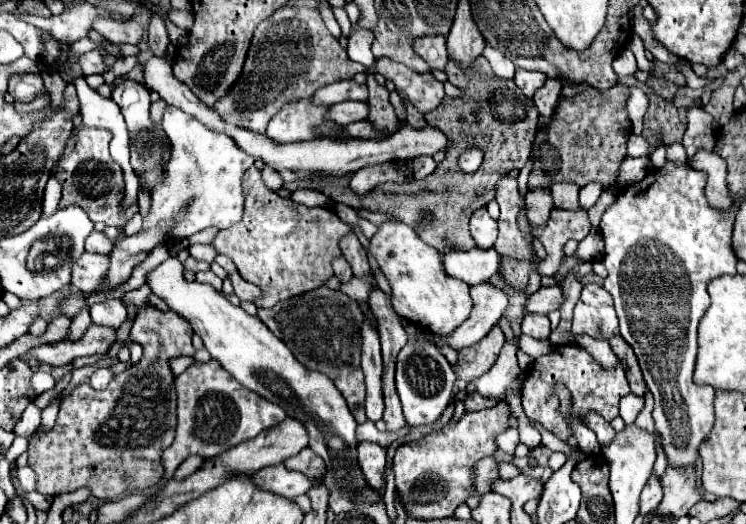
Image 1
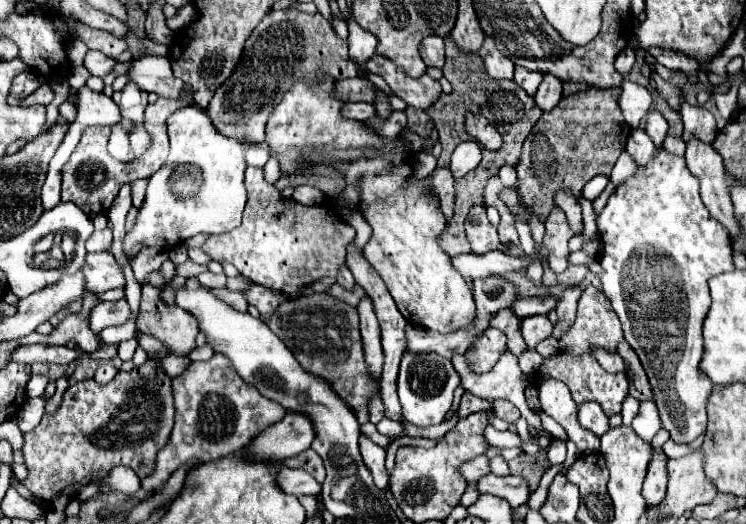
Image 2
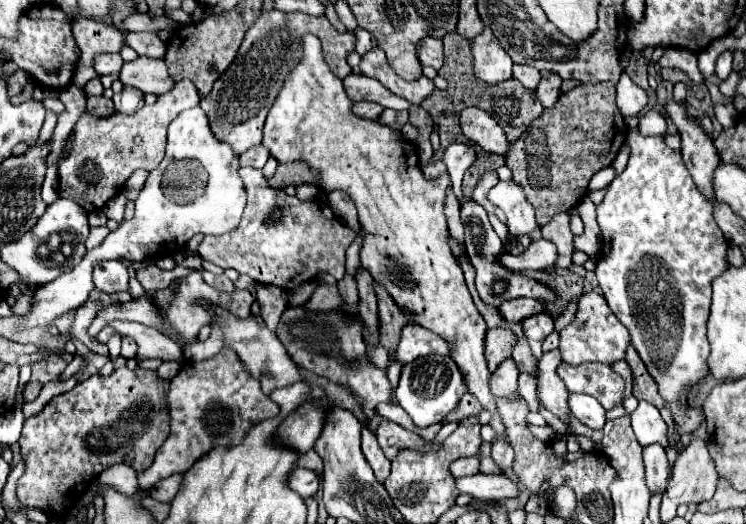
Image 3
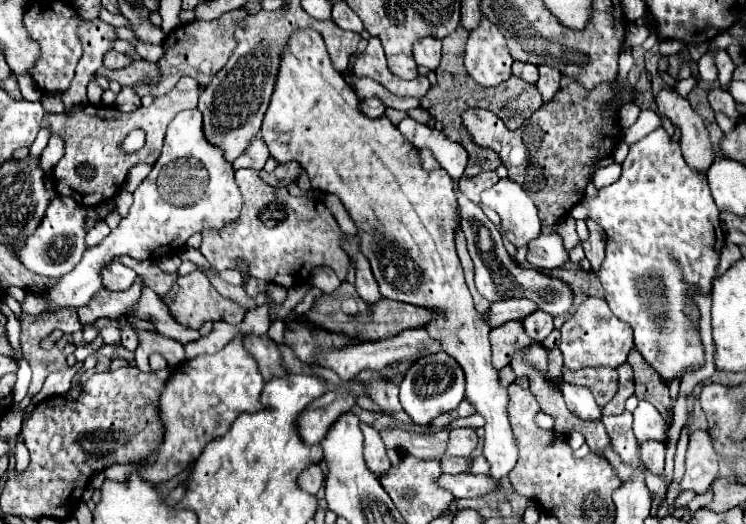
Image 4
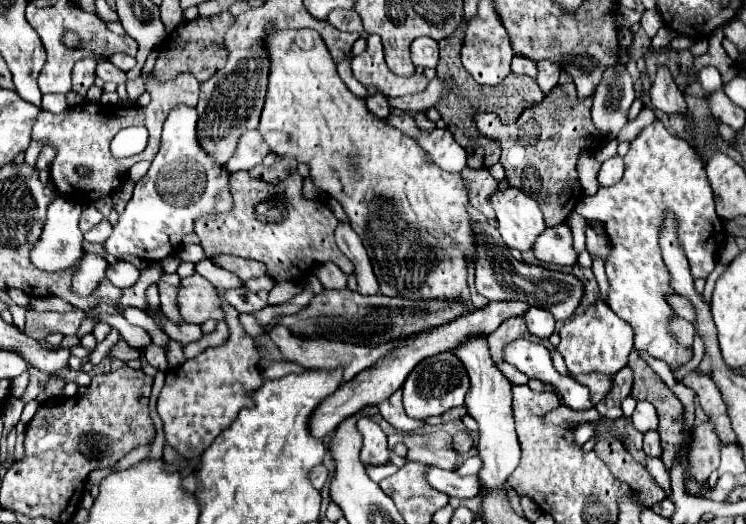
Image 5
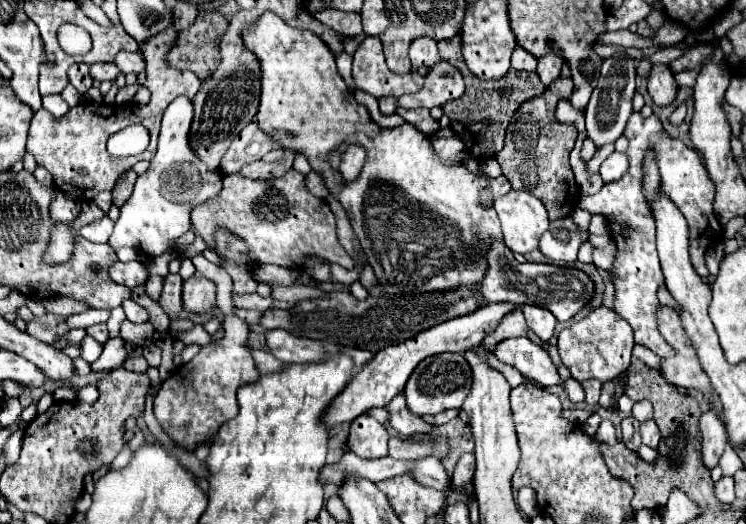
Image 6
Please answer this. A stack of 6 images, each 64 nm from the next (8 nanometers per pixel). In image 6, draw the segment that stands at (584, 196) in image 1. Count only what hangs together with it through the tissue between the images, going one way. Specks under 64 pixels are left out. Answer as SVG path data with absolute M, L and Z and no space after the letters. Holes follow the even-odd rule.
M614 152L612 156L608 156L602 166L600 166L600 176L602 180L608 184L608 182L616 182L618 178L624 176L624 172L628 170L629 161L626 158L626 154L620 154L620 152Z

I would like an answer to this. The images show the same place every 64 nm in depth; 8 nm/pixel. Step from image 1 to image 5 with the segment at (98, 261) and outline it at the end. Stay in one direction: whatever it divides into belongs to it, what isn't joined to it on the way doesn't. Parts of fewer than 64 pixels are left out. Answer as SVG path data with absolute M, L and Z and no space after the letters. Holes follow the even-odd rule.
M114 262L106 268L106 278L120 290L136 284L138 276L140 276L140 270L128 262Z

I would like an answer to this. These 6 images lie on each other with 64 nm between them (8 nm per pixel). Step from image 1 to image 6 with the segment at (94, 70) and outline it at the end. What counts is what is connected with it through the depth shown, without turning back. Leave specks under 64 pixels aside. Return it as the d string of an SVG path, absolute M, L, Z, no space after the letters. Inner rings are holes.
M120 52L120 54L114 58L114 64L116 64L124 74L128 74L128 72L140 72L140 70L144 70L144 66L146 66L146 62L142 60L140 54L130 54L130 52Z

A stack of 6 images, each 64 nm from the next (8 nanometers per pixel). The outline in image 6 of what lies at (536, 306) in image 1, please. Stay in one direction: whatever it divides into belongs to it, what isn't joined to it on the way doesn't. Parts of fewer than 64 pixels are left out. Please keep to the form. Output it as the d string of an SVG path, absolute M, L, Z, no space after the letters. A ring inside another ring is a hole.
M494 302L494 304L484 304L478 310L474 310L472 314L460 316L460 318L452 318L444 324L438 324L436 328L428 328L412 338L408 338L402 344L396 346L388 346L384 350L380 350L376 354L376 358L366 364L360 372L356 372L352 376L352 380L348 382L348 386L336 396L336 400L330 402L330 406L324 410L324 426L326 428L334 428L338 424L344 422L352 422L354 418L358 418L360 414L364 414L370 408L376 406L386 406L398 392L404 390L406 380L410 378L412 370L428 356L434 354L442 354L442 352L466 352L470 348L474 348L476 344L480 346L484 336L488 336L490 332L496 330L496 326L500 324L500 320L510 314L512 310L516 310L518 304L512 302Z

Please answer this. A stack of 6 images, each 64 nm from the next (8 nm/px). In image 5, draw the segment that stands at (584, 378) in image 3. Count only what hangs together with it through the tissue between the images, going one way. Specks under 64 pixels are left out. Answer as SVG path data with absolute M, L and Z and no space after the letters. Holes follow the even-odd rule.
M588 372L588 374L576 374L576 376L570 374L570 378L590 388L592 404L598 404L600 400L604 400L604 396L612 390L612 382L614 382L614 376L600 374L600 372Z

